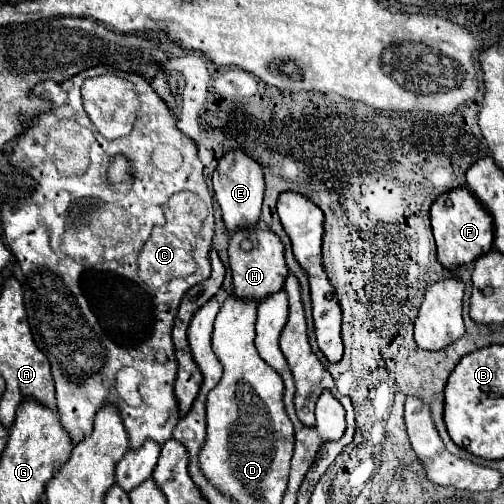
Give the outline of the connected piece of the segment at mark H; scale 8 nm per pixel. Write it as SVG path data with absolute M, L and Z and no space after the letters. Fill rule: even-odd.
M252 227L252 229L238 229L230 237L230 247L228 247L228 257L230 257L230 269L232 269L232 279L234 279L234 293L238 297L250 297L250 299L264 299L270 293L276 293L284 287L284 279L288 275L286 263L284 263L284 245L280 237L270 231L268 227ZM250 241L252 249L244 251L242 243Z

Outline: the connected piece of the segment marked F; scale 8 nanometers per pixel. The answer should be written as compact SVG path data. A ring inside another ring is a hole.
M456 187L448 193L438 195L430 207L430 217L438 247L438 259L446 269L472 263L478 255L492 249L492 217L480 205L480 201L472 197L472 191L468 191L468 187Z

